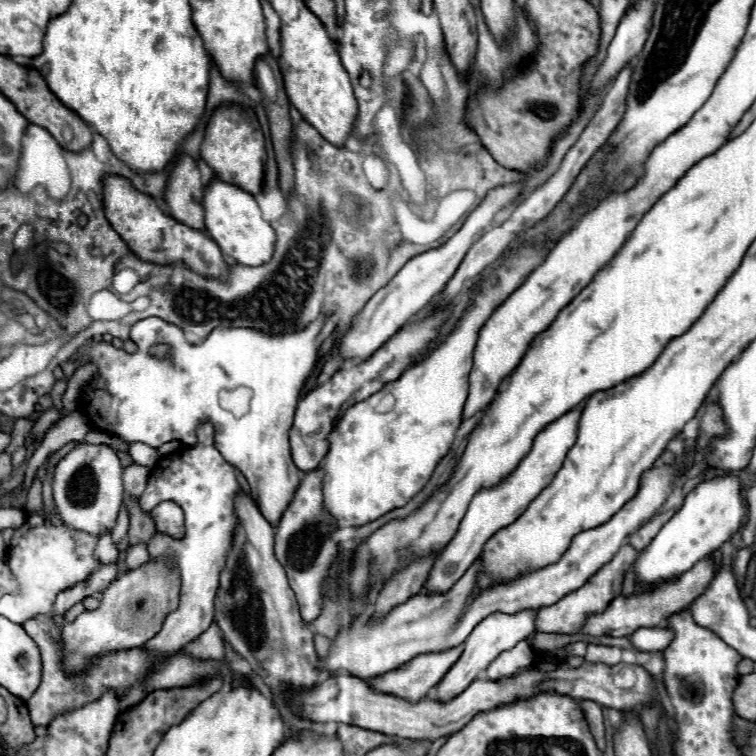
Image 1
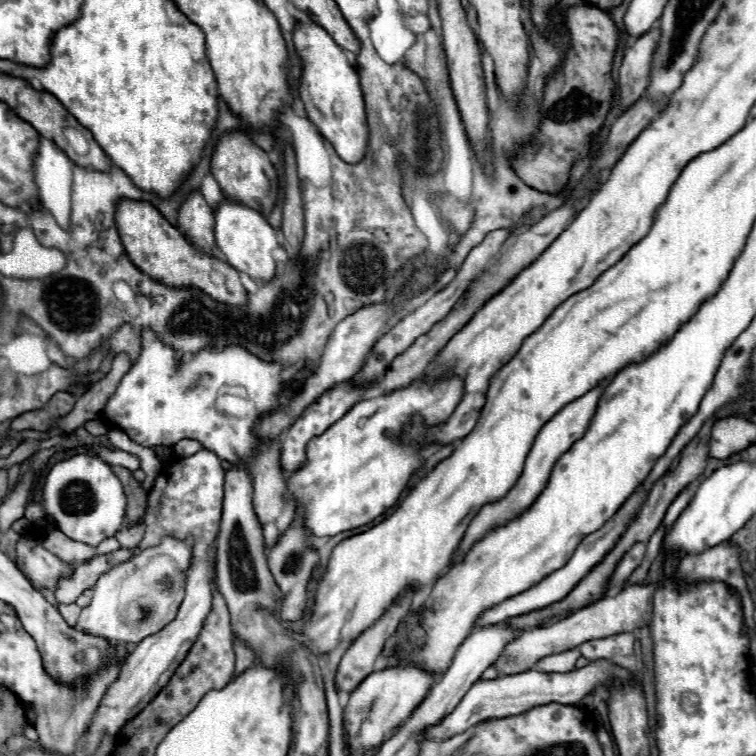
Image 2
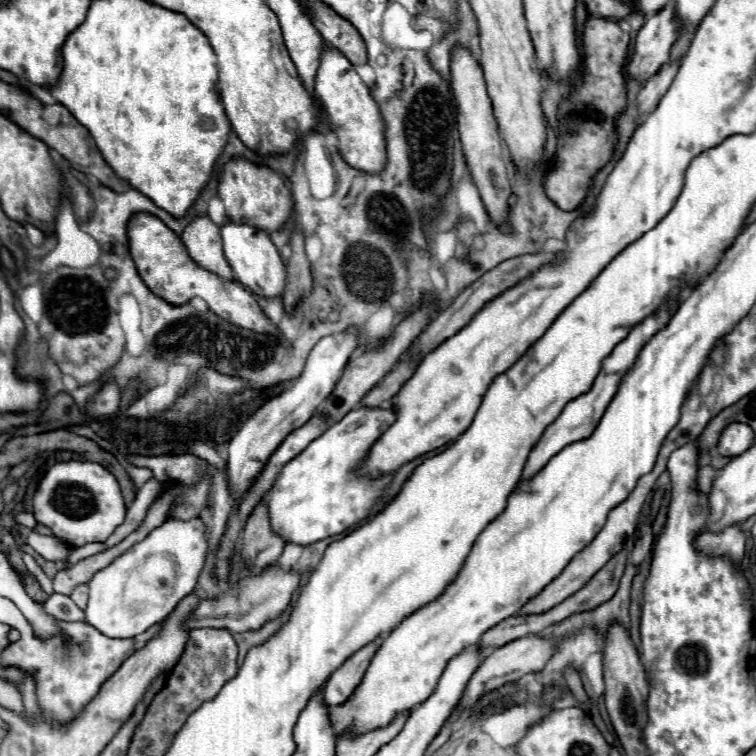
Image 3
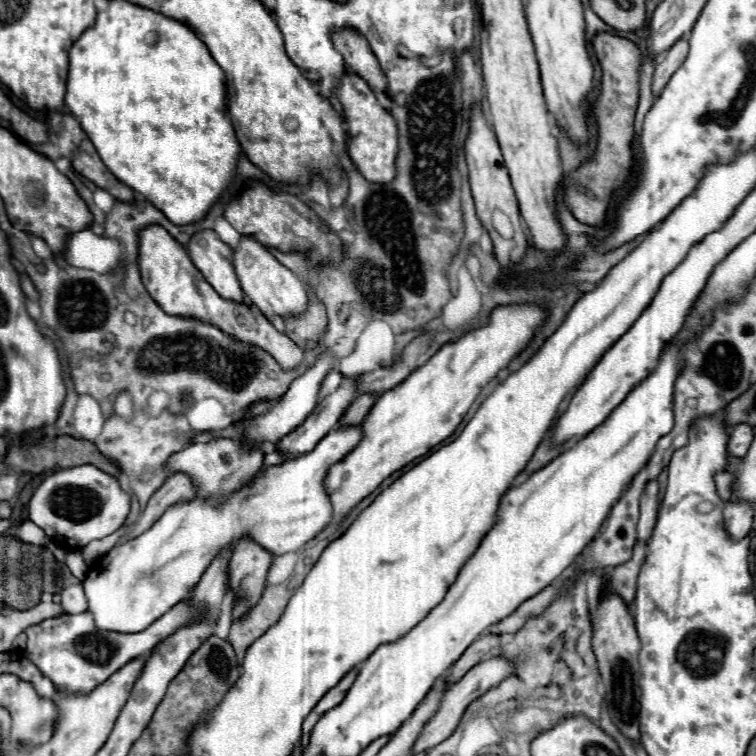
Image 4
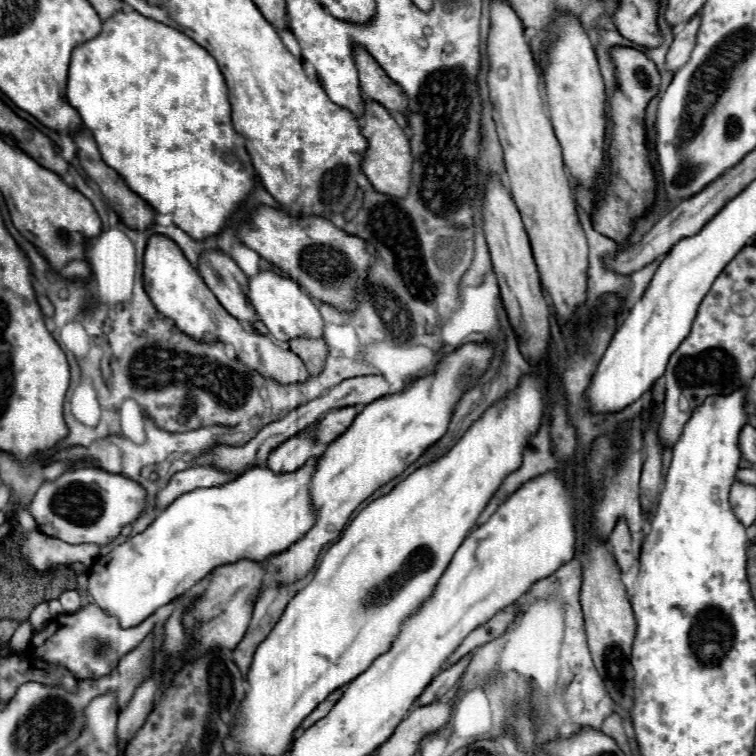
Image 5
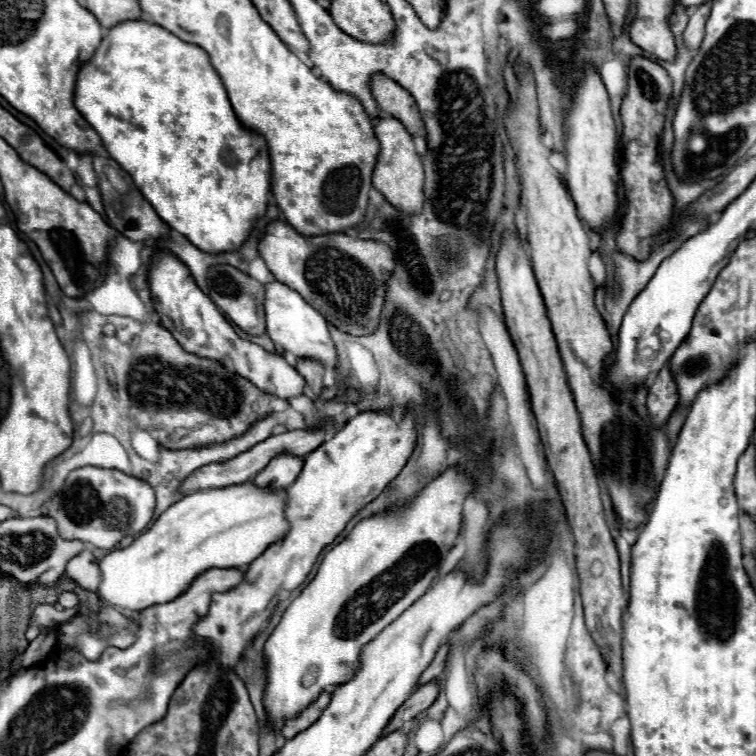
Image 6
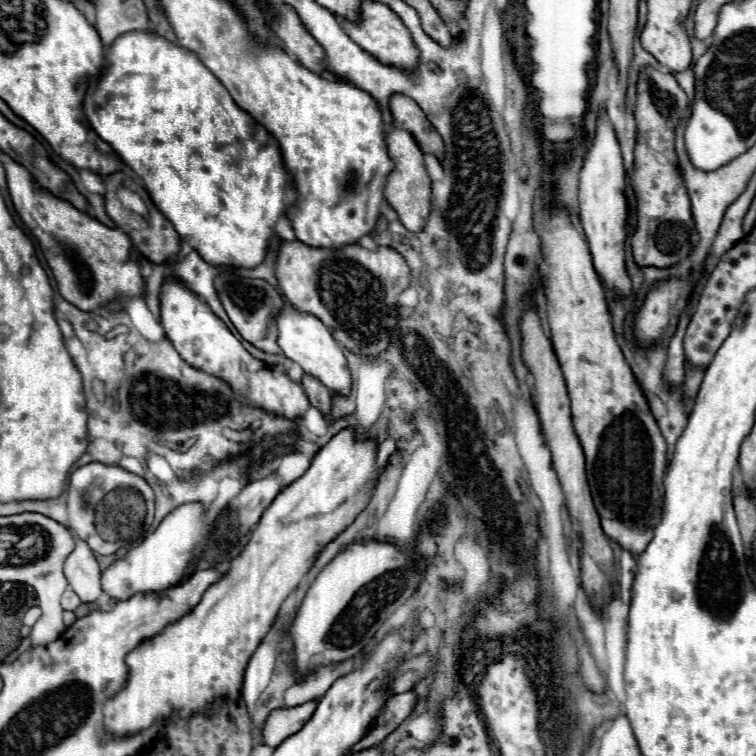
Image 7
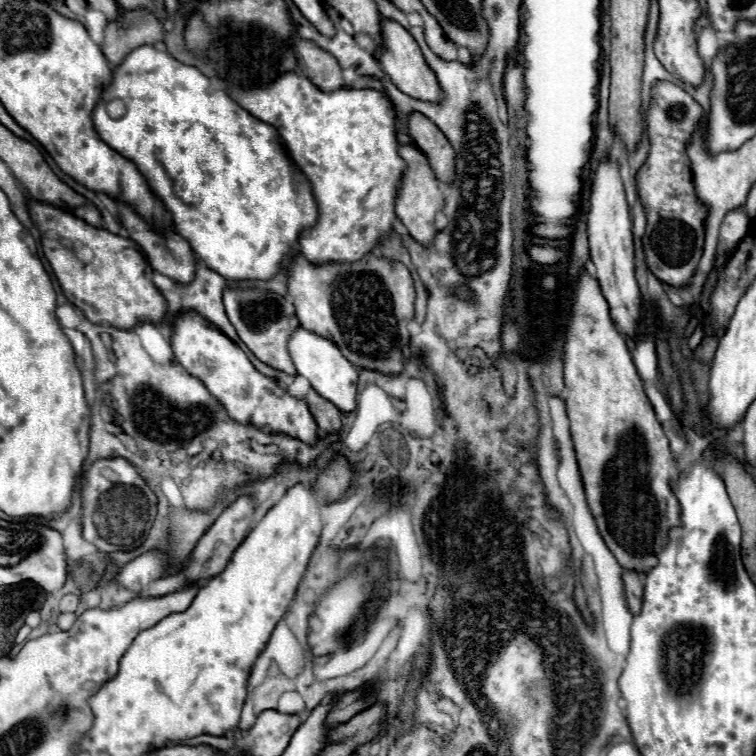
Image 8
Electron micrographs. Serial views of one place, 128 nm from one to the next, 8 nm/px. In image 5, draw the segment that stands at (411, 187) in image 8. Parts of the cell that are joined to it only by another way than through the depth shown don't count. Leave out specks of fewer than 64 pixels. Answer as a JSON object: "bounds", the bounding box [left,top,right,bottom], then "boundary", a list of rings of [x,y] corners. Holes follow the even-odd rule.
{"bounds":[362,102,414,198],"boundary":[[[366,102],[364,104],[364,126],[362,134],[368,138],[368,150],[364,154],[362,170],[380,194],[406,198],[410,184],[412,184],[412,164],[414,158],[410,154],[410,142],[404,134],[404,130],[398,126],[398,122],[384,110],[378,102]]]}

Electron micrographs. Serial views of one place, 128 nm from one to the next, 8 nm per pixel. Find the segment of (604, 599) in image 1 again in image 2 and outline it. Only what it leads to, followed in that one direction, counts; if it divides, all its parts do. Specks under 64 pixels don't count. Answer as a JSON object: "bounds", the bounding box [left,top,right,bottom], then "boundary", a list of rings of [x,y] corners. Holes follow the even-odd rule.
{"bounds":[608,542,646,590],"boundary":[[[638,542],[634,548],[628,550],[628,554],[620,560],[620,566],[616,566],[616,574],[612,574],[612,586],[608,586],[610,590],[620,588],[628,580],[628,576],[640,566],[644,558],[644,550],[646,550],[644,542]]]}

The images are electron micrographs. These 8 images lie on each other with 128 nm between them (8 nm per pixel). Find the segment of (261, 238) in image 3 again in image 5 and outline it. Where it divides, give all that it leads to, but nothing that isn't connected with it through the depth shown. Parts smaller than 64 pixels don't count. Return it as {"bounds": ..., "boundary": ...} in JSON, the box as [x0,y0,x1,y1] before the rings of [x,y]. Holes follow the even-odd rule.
{"bounds":[248,272,324,342],"boundary":[[[258,272],[250,278],[248,298],[252,306],[256,306],[260,320],[270,330],[274,340],[288,342],[292,338],[324,338],[324,322],[320,318],[318,306],[290,278],[278,276],[274,272]]]}

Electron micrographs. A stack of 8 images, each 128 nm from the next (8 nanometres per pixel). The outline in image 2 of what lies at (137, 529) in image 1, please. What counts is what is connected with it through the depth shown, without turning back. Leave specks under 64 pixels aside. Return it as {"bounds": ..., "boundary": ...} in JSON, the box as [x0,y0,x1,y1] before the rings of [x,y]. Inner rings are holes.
{"bounds":[110,464,146,524],"boundary":[[[110,464],[110,468],[120,478],[120,482],[124,484],[124,492],[126,492],[126,500],[128,500],[128,506],[126,506],[126,524],[138,522],[144,516],[144,510],[146,510],[144,488],[134,480],[134,476],[132,476],[132,472],[128,468],[114,466],[114,464]]]}

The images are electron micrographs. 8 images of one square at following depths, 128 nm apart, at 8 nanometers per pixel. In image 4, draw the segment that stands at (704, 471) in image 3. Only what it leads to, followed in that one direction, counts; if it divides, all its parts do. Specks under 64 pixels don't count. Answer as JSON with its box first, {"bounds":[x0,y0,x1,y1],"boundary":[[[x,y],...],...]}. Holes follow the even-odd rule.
{"bounds":[716,472,736,500],"boundary":[[[720,472],[716,474],[716,488],[718,488],[718,494],[722,500],[730,500],[734,488],[736,488],[736,476],[730,474],[730,472]]]}

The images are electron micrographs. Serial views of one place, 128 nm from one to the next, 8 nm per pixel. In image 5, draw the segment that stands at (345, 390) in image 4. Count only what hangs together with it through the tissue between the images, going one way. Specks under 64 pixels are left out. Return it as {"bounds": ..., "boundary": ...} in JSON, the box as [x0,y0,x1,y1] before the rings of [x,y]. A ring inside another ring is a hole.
{"bounds":[264,432,316,472],"boundary":[[[304,432],[292,436],[288,438],[288,442],[282,442],[276,450],[270,452],[264,466],[272,472],[296,472],[310,458],[316,457],[316,445],[312,446],[314,442],[308,442],[308,438],[304,438]]]}

